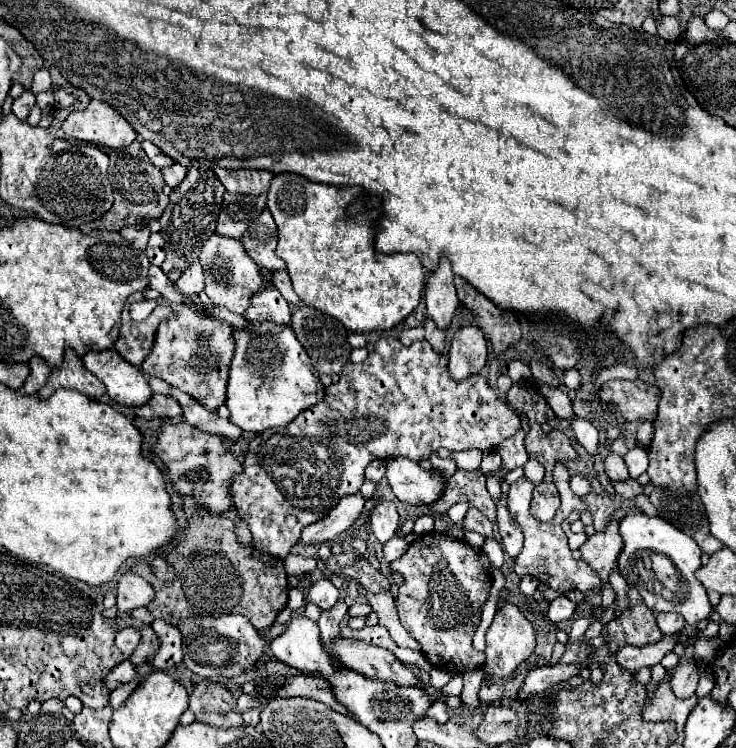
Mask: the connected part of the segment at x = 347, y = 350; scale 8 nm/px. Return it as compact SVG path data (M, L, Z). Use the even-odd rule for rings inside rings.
M297 307L293 311L293 319L291 319L293 331L297 335L297 339L303 343L305 351L309 353L313 367L317 373L325 373L325 375L333 375L333 373L341 373L343 365L349 361L351 355L351 345L347 341L347 329L333 317L315 311L313 307Z

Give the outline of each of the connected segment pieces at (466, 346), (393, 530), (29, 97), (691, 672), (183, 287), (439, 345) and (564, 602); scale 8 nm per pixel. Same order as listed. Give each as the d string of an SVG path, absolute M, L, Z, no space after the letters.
M463 327L453 335L449 347L449 375L463 381L483 369L487 361L487 341L479 327Z
M381 501L375 505L369 513L369 523L371 523L371 533L381 541L389 541L397 537L399 533L399 513L395 509L393 501Z
M25 91L19 99L13 101L13 113L17 119L27 119L31 107L35 105L35 95L31 91Z
M683 661L679 663L671 677L669 677L669 685L671 685L671 691L675 693L675 697L679 699L689 699L695 695L695 689L697 689L697 681L699 681L699 673L697 673L697 667L695 663L689 663L689 661Z
M193 261L189 265L189 269L173 283L175 289L183 295L187 293L201 293L205 283L203 283L203 269L201 269L201 263L199 261Z
M429 319L425 321L425 341L429 341L437 353L445 351L445 331L439 331Z
M557 597L555 601L549 603L549 609L547 609L547 619L553 621L553 623L561 623L561 621L567 621L571 619L575 613L575 603L569 601L567 597Z

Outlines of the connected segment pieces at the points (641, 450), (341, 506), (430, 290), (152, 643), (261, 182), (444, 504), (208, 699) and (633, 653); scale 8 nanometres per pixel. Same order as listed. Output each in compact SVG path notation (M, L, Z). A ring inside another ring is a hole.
M637 445L637 447L629 449L629 451L627 451L627 455L625 455L623 459L625 459L625 463L627 463L629 473L631 473L631 477L633 477L633 479L637 479L641 473L645 473L645 471L647 471L649 457L647 457L647 449L645 449L645 447Z
M361 493L345 495L327 517L319 519L317 523L307 525L301 531L301 543L303 545L321 545L321 543L335 539L363 513L363 507L365 507L365 499L361 497Z
M445 257L439 261L437 271L429 275L427 291L425 291L425 305L427 305L427 317L435 321L439 329L447 329L451 325L459 299L455 295L451 263Z
M133 619L133 627L137 627L141 631L141 635L143 635L143 639L139 643L139 657L133 659L133 663L141 665L141 663L153 661L155 653L159 651L159 637L157 637L157 633L151 629L151 625L145 625L145 623L135 621L135 619Z
M221 167L213 171L229 193L241 193L241 195L267 193L273 179L271 171L227 171Z
M457 469L451 477L445 477L443 495L435 503L431 503L431 511L435 515L445 515L451 505L461 501L469 503L471 507L477 507L485 517L489 517L495 523L497 507L487 493L485 475L481 473L481 469L475 471Z
M221 683L199 685L189 695L189 709L195 713L197 721L207 723L207 725L215 725L215 727L243 725L235 697Z
M663 637L661 641L657 641L655 645L649 645L649 647L625 645L625 647L621 647L621 651L617 651L615 657L623 669L637 671L641 667L653 667L655 663L659 663L663 659L663 655L673 649L675 643L677 643L675 637Z

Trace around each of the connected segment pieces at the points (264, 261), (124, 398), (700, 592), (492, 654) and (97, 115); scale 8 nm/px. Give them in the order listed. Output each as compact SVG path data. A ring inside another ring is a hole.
M265 209L243 233L241 239L247 255L263 269L267 271L279 271L285 269L285 263L275 255L277 247L277 225L273 221L273 215L269 209Z
M113 347L105 351L89 351L83 357L83 365L101 379L107 395L119 405L139 407L151 397L143 371L127 363Z
M643 513L623 517L623 521L619 523L619 531L623 537L623 549L617 559L617 573L621 573L625 577L625 581L641 593L645 605L651 611L655 611L655 613L675 611L675 613L683 615L689 625L695 625L699 619L709 617L713 607L707 599L705 587L695 579L695 571L701 567L701 549L691 537L687 537L683 531L673 527L665 519L649 517ZM651 553L661 553L661 555L671 557L671 561L675 563L675 569L677 569L675 575L671 573L671 577L663 581L661 575L657 575L651 569Z
M505 603L501 609L497 609L493 625L487 631L487 647L485 647L485 665L483 669L495 677L509 677L517 665L521 665L523 661L527 661L527 657L533 653L535 649L535 629L531 625L531 621L511 603Z
M95 99L85 111L69 113L69 117L63 121L63 131L71 139L113 149L123 149L137 137L135 129L113 107Z

